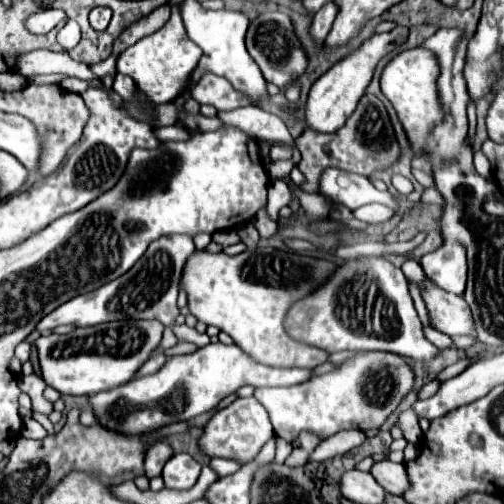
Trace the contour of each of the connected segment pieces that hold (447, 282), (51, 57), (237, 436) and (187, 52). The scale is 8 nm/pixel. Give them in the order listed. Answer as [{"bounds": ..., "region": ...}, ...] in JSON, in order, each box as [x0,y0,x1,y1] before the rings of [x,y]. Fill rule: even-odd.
[{"bounds":[421,241,467,295],"region":[[[443,241],[437,251],[423,255],[421,267],[425,275],[441,289],[463,295],[467,281],[467,257],[461,243]]]},{"bounds":[17,49,97,81],"region":[[[45,49],[21,55],[17,71],[27,79],[35,79],[39,75],[65,75],[65,77],[77,77],[83,81],[97,79],[85,63],[73,61],[67,53],[53,53]]]},{"bounds":[199,397,273,465],"region":[[[239,397],[229,407],[219,409],[209,423],[203,427],[203,433],[199,437],[199,449],[209,457],[223,457],[223,459],[235,459],[241,465],[253,461],[261,447],[273,437],[273,427],[267,419],[265,407],[255,397]]]},{"bounds":[117,7,201,103],"region":[[[173,7],[171,11],[173,15],[163,29],[125,49],[117,61],[117,71],[129,75],[135,85],[155,103],[171,103],[177,95],[181,95],[187,89],[189,75],[197,67],[197,61],[201,57],[201,49],[187,39],[179,9]]]}]

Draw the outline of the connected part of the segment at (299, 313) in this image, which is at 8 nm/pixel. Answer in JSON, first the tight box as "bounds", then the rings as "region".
{"bounds":[283,255,439,361],"region":[[[381,255],[347,259],[309,297],[289,307],[283,325],[291,339],[327,353],[379,349],[423,361],[439,353],[423,337],[403,271]]]}

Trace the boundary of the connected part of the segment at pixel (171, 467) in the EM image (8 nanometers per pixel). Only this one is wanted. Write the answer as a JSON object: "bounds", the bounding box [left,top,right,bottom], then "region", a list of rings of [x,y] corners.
{"bounds":[163,453,201,489],"region":[[[175,453],[163,469],[163,481],[169,489],[189,489],[197,483],[201,465],[187,453]]]}

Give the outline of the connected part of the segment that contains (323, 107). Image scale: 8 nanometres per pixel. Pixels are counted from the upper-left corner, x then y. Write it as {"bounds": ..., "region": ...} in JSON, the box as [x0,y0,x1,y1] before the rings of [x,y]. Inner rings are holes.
{"bounds":[305,25,409,133],"region":[[[397,25],[389,33],[371,35],[355,51],[351,51],[347,57],[337,61],[325,75],[321,75],[309,91],[307,109],[305,109],[305,127],[315,129],[319,133],[331,133],[331,131],[337,131],[339,127],[343,127],[347,117],[355,111],[359,99],[365,95],[365,89],[371,83],[373,71],[375,71],[377,63],[381,61],[381,57],[385,57],[387,53],[391,53],[393,49],[403,45],[407,41],[407,35],[409,35],[409,29],[403,25]]]}

